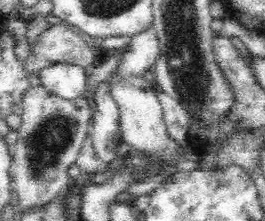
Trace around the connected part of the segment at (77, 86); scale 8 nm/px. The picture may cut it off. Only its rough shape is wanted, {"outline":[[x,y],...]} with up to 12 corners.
{"outline":[[54,63],[38,72],[53,94],[74,100],[85,92],[89,69]]}

